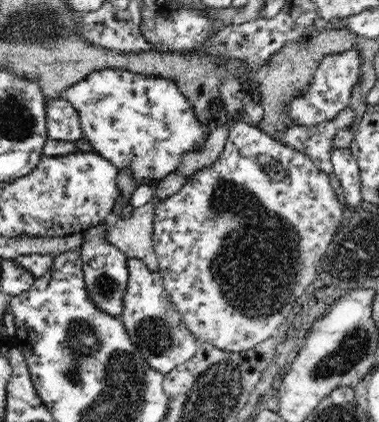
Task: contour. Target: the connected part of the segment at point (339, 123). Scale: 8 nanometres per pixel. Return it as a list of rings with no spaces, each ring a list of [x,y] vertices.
[[[346,107],[339,115],[335,115],[332,121],[324,122],[319,126],[311,128],[305,126],[289,127],[283,133],[283,137],[280,137],[280,141],[283,145],[289,145],[291,149],[308,155],[317,169],[329,175],[334,171],[330,160],[331,152],[335,148],[333,139],[338,131],[353,125],[356,119],[355,111]]]

